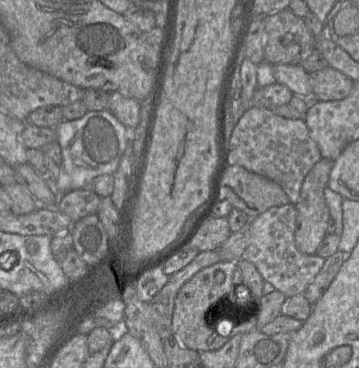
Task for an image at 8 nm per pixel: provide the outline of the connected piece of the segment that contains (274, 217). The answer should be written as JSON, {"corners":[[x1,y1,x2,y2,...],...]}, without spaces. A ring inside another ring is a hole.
{"corners":[[292,203,271,207,250,220,249,244,241,259,253,263,262,278,286,298,303,294,325,263,325,258,299,251,295,244,296,208]]}

